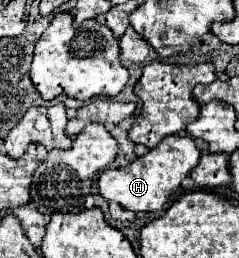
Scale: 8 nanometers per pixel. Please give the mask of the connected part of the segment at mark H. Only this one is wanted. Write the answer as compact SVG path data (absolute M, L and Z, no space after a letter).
M167 136L159 142L157 148L133 160L127 168L119 170L107 168L105 172L101 172L97 180L99 194L105 200L117 202L133 212L157 212L167 204L171 192L197 166L197 162L199 162L199 150L191 136Z

